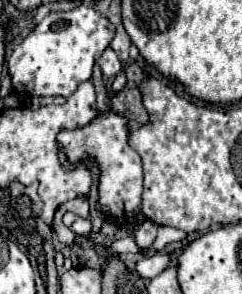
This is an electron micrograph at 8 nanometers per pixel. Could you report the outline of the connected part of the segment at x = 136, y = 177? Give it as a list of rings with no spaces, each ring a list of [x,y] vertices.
[[[109,111],[105,115],[97,115],[97,119],[91,125],[75,131],[69,131],[69,129],[61,131],[57,137],[59,147],[67,151],[67,157],[71,163],[79,163],[85,157],[99,163],[99,169],[101,169],[99,203],[103,211],[109,215],[109,219],[117,223],[127,223],[141,211],[139,201],[143,192],[141,157],[135,149],[129,147],[125,127],[127,127],[127,119]]]

